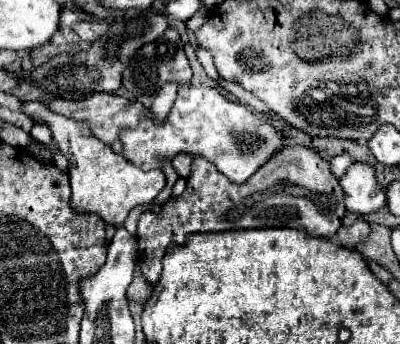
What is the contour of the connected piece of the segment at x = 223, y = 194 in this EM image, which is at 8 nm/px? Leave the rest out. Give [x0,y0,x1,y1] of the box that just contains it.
[137,146,345,286]

